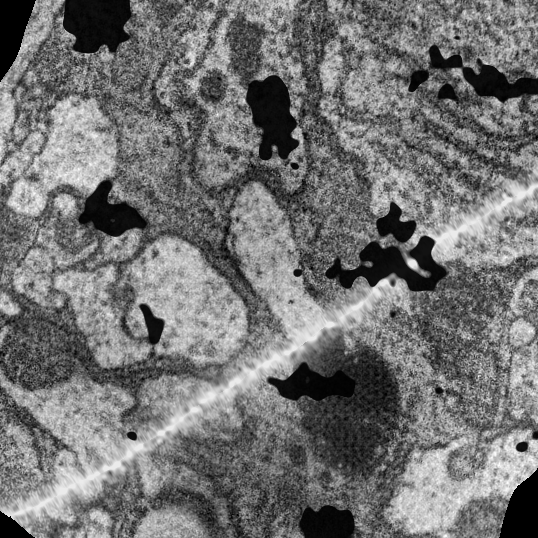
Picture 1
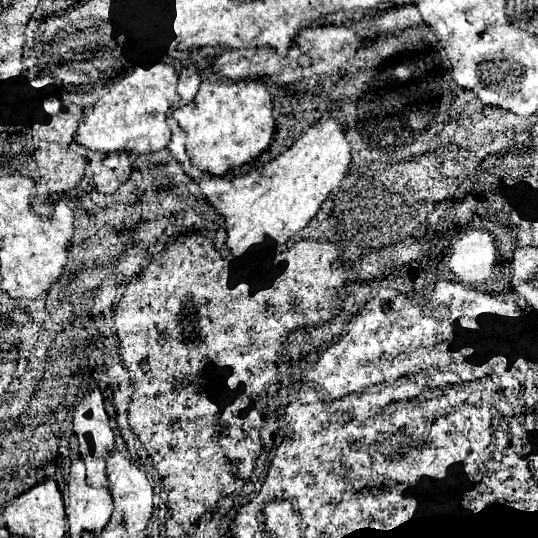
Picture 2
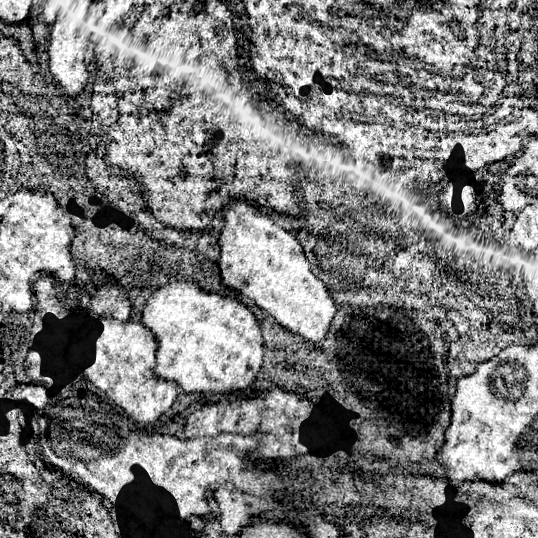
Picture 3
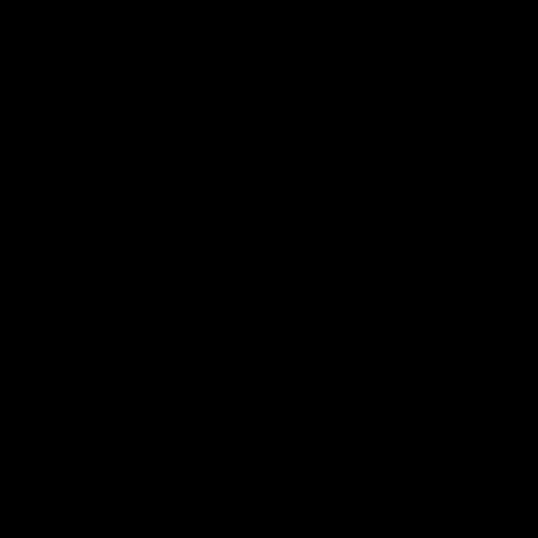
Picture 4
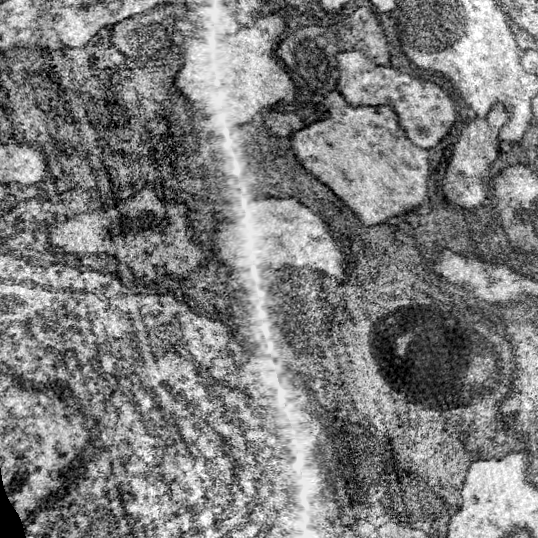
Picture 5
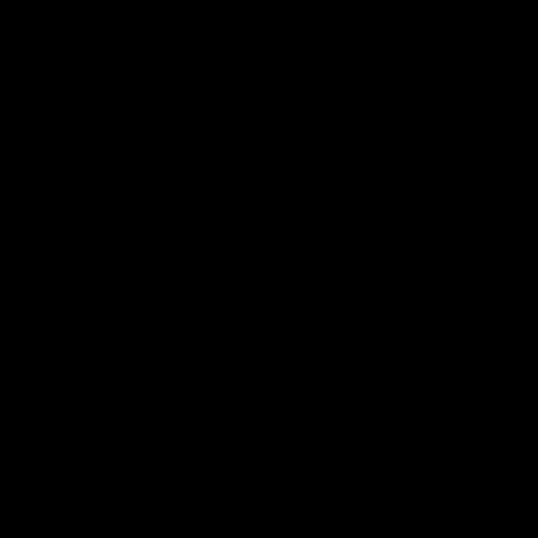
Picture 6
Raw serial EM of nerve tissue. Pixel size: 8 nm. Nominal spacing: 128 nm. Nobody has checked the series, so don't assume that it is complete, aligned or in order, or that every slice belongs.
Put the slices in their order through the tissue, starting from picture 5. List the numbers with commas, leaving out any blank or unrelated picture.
5, 1, 3, 2

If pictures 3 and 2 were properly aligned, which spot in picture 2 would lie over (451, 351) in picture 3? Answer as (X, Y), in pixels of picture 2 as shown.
(461, 110)

